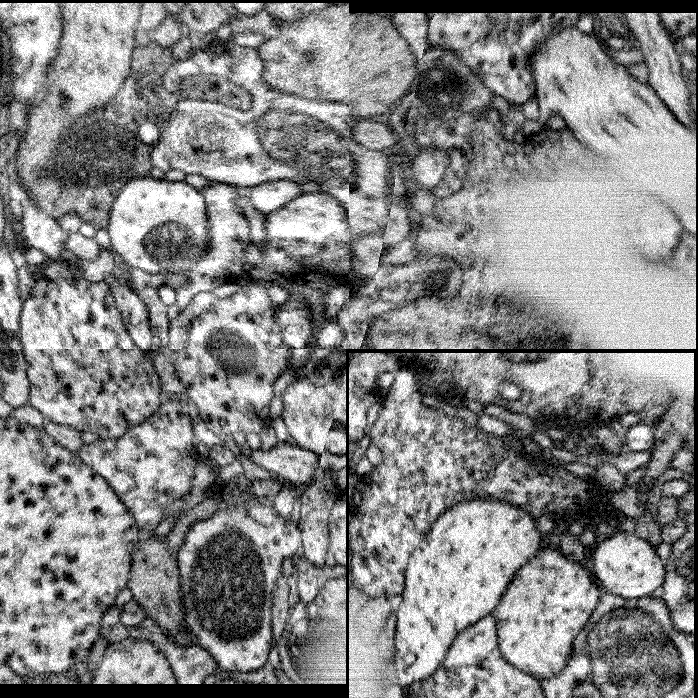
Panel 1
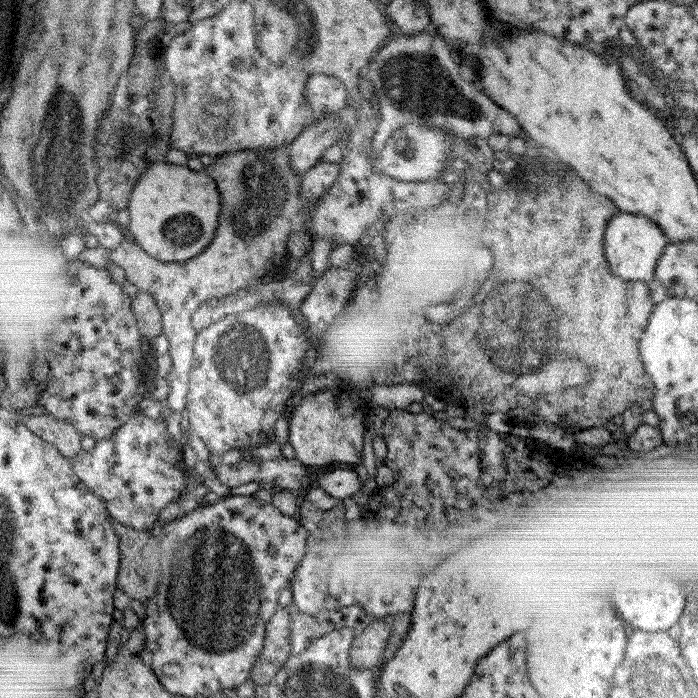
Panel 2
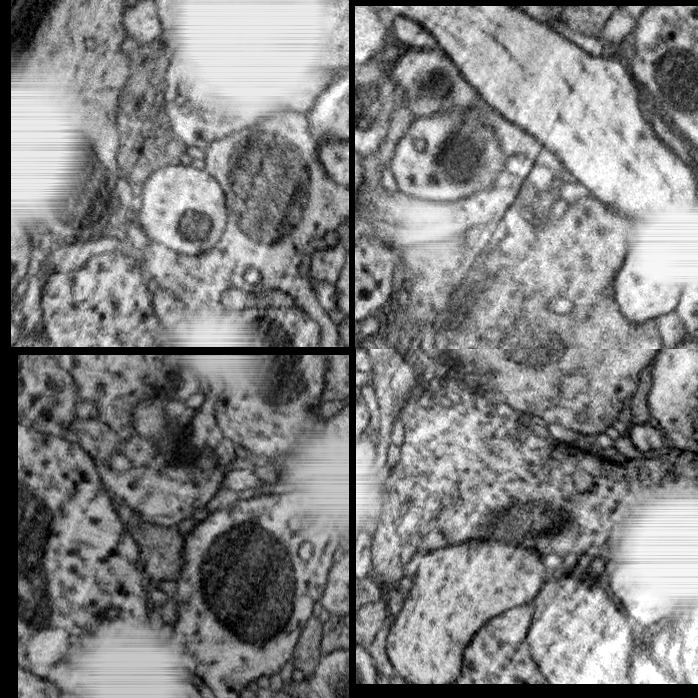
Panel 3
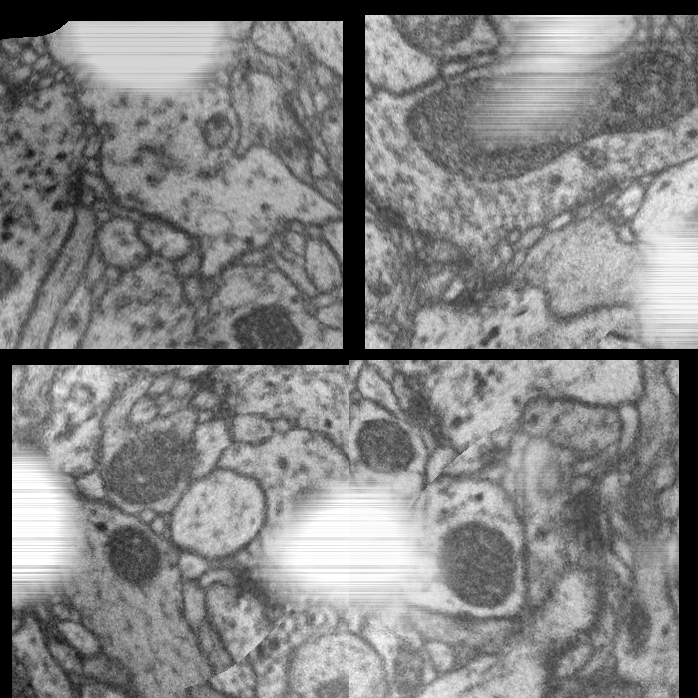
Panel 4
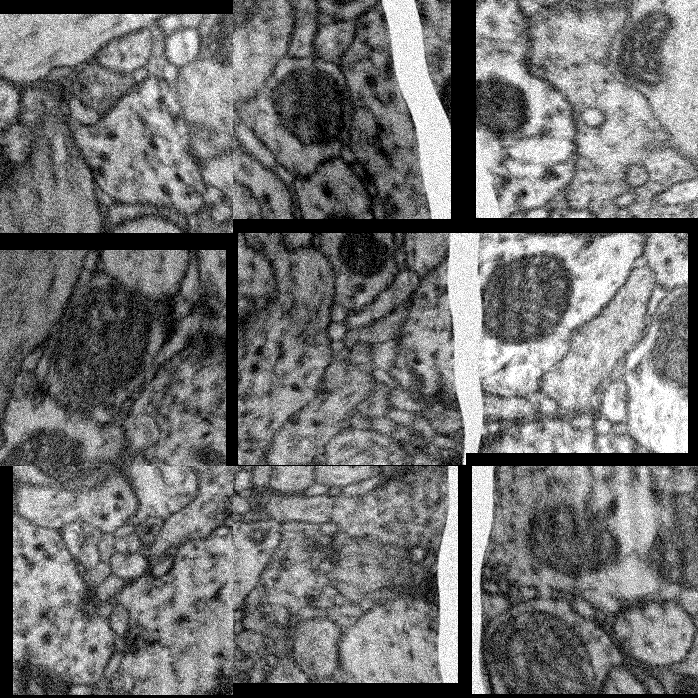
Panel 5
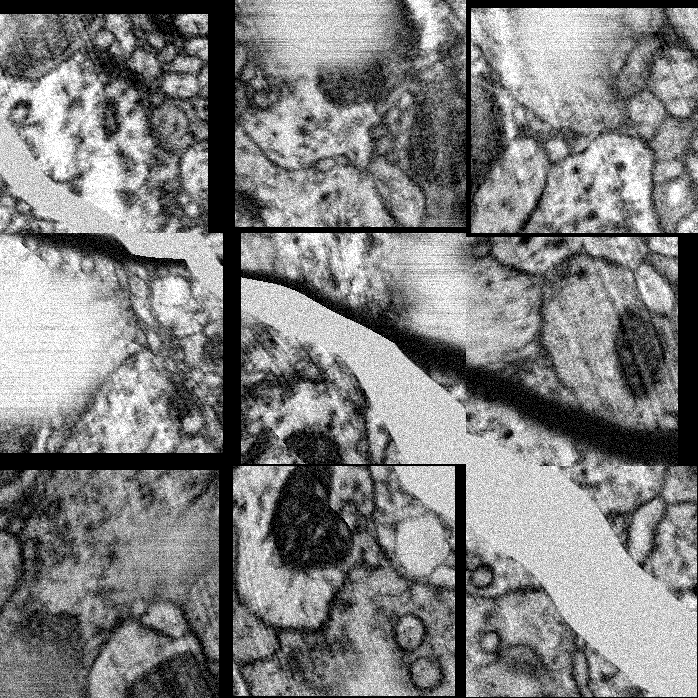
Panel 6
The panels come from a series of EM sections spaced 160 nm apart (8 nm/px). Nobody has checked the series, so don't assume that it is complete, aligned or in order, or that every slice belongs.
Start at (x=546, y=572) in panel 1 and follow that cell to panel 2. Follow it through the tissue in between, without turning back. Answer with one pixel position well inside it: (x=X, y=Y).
(x=575, y=645)

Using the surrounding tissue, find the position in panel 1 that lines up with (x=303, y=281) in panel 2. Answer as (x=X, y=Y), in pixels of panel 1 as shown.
(x=288, y=285)

